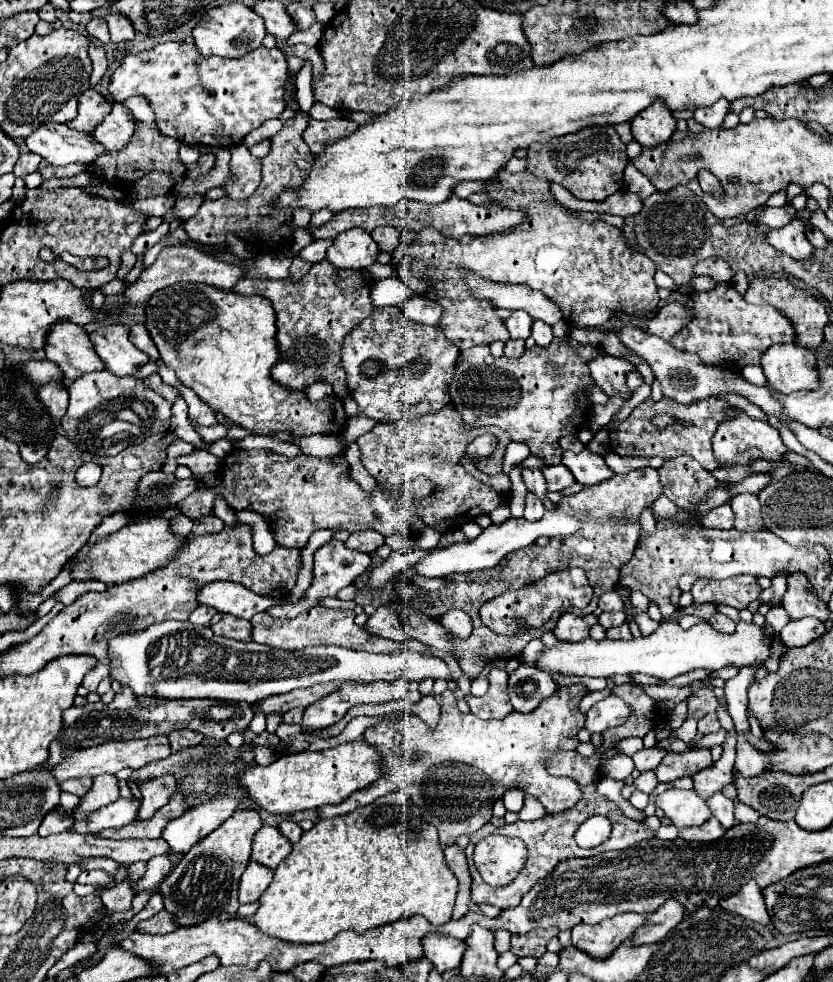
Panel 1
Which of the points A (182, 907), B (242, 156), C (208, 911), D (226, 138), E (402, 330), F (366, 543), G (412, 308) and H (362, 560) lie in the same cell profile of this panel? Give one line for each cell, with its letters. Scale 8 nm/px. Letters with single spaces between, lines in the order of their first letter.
A C
B
D
E
F
G
H

